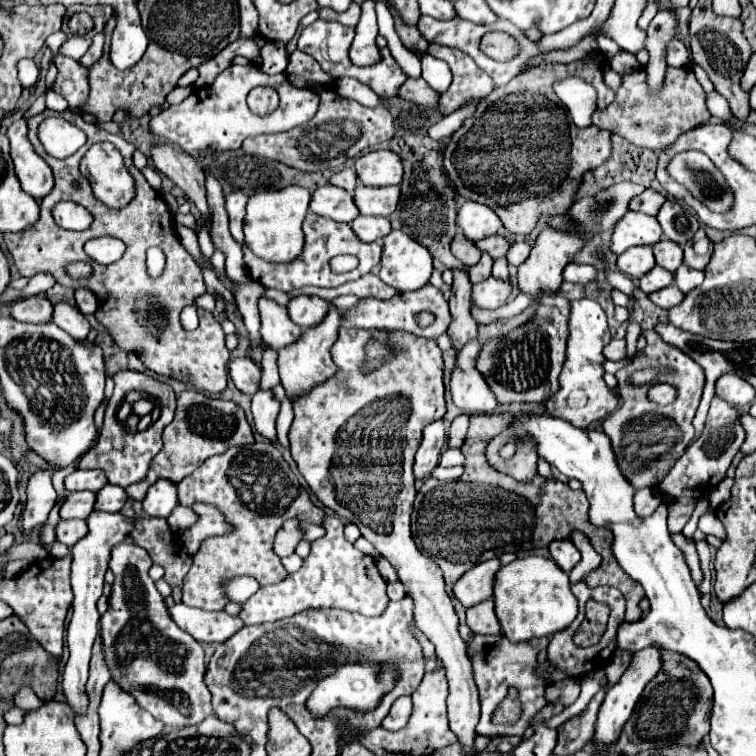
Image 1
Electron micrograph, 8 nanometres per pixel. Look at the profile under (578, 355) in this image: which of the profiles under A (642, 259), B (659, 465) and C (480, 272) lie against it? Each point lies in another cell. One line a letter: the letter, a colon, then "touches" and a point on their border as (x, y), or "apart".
A: apart
B: touches (616, 408)
C: apart

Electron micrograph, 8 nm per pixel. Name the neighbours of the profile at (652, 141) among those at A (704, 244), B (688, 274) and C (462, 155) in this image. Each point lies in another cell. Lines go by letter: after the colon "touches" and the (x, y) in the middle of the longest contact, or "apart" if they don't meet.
A: apart
B: apart
C: touches (603, 129)

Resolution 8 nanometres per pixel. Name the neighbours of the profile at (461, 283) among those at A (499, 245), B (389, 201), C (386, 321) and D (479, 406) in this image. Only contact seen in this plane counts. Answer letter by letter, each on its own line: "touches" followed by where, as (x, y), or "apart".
A: apart
B: apart
C: touches (450, 314)
D: touches (466, 342)

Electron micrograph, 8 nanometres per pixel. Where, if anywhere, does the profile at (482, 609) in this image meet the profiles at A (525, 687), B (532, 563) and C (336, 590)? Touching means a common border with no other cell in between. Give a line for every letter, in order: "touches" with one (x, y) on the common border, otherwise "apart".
A: touches (488, 634)
B: touches (496, 616)
C: apart

